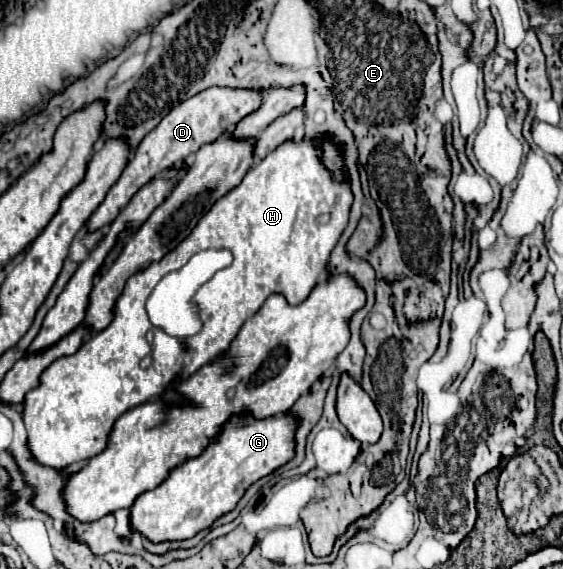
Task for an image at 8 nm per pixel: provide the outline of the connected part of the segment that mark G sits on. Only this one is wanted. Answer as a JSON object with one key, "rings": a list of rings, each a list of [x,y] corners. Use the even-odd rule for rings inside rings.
{"rings":[[[285,414],[265,420],[233,416],[221,430],[219,440],[209,444],[201,456],[179,464],[169,472],[169,478],[163,484],[137,496],[129,510],[133,528],[153,542],[163,542],[185,540],[211,526],[213,520],[235,508],[247,486],[293,458],[295,426],[295,420]]]}

